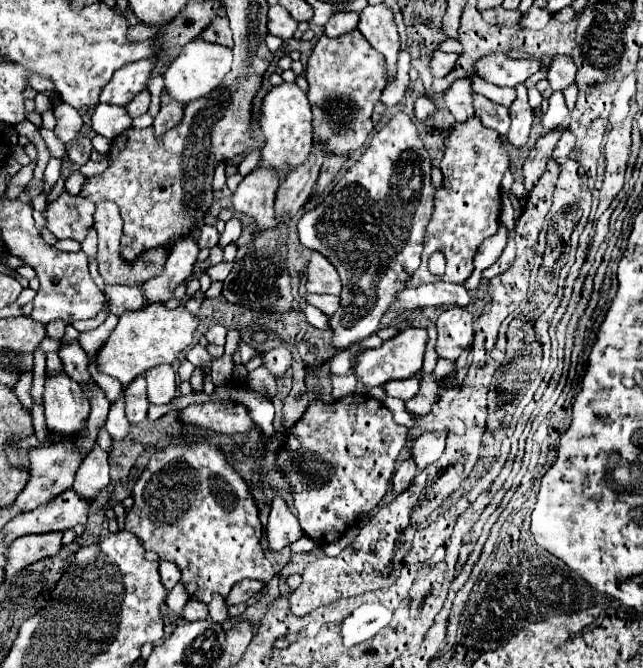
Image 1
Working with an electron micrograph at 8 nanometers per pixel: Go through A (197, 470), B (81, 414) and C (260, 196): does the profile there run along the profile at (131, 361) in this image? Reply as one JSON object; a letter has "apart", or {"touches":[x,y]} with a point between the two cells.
{"A":"apart","B":"apart","C":"apart"}

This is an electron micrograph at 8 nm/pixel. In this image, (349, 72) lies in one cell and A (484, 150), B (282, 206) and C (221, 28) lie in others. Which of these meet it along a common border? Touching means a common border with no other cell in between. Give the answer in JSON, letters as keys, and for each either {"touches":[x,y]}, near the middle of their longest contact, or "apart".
{"A":"apart","B":{"touches":[322,145]},"C":"apart"}

